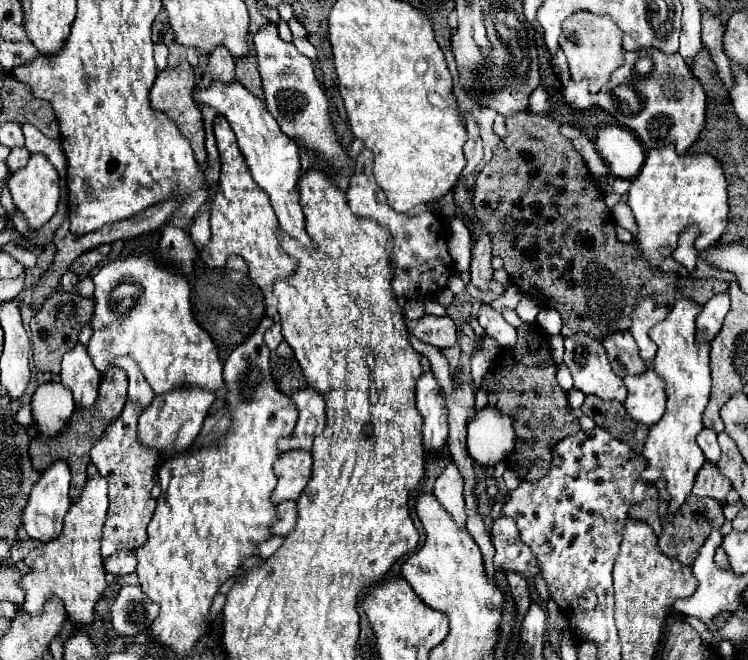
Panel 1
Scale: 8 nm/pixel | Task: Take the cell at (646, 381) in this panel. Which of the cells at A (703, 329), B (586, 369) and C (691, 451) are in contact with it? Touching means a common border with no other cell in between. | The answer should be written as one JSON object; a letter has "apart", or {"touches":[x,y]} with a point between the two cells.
{"A":"apart","B":{"touches":[626,390]},"C":{"touches":[664,392]}}

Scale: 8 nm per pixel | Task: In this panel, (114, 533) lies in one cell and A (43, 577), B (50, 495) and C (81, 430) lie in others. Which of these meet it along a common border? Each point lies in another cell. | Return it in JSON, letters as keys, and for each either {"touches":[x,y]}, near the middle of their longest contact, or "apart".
{"A":{"touches":[107,514]},"B":"apart","C":{"touches":[105,430]}}

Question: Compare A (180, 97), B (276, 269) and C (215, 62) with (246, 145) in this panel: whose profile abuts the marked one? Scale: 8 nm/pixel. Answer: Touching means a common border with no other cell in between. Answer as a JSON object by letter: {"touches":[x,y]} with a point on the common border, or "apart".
{"A":{"touches":[193,96]},"B":{"touches":[243,159]},"C":{"touches":[215,81]}}

